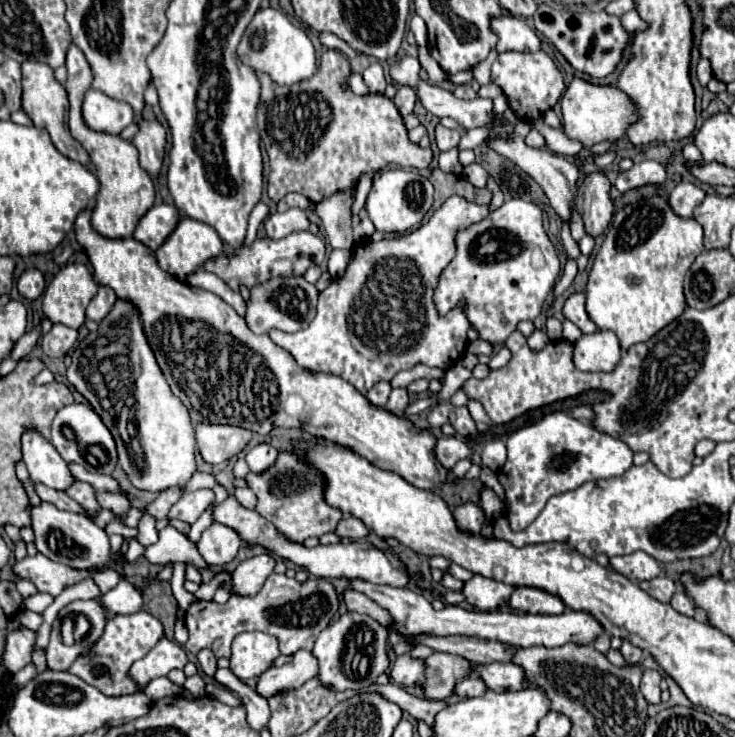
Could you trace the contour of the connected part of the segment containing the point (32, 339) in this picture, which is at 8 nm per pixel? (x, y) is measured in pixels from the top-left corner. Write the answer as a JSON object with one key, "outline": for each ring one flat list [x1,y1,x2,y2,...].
{"outline":[[31,330,31,332,25,332,17,342,15,342,15,348,11,352,11,358,13,360,21,360,21,358,27,358,31,354,31,350,35,348,39,340,39,330]]}

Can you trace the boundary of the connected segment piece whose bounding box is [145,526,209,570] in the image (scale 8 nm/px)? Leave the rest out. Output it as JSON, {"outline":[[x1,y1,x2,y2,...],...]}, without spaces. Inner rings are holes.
{"outline":[[167,526,159,532,159,542,149,546,145,556,153,562,153,564,167,564,167,562,191,562,195,568,207,570,207,562,201,558,201,554,197,552,197,546,179,530]]}

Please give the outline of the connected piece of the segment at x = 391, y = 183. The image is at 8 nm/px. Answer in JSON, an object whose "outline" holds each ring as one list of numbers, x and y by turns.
{"outline":[[387,170,373,180,365,210,379,232,403,234,419,226,433,204,433,186,415,170]]}

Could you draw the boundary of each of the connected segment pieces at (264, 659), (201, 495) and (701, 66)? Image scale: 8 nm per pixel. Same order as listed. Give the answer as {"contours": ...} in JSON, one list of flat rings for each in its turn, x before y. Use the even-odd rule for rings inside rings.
{"contours":[[[241,632,233,640,231,670,239,678,261,676,279,654,279,642,271,634]],[[195,490,195,492,187,492,179,498,177,504,173,504,173,508,169,510,169,518,177,518,183,522,195,522,203,510,215,500,213,490]],[[701,58,699,60,697,64,696,74,700,84,705,87,708,84,709,80,713,78,711,64,708,59]]]}

